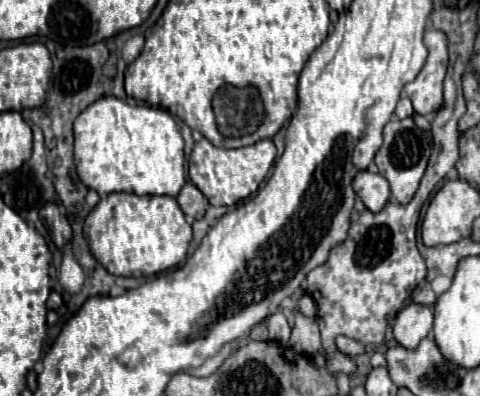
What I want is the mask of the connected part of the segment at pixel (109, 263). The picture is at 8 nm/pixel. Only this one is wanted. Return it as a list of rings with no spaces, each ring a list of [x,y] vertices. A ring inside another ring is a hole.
[[[112,192],[104,196],[84,220],[84,236],[92,256],[114,276],[152,276],[182,262],[192,240],[192,228],[186,222],[176,198],[138,196],[130,192]]]

